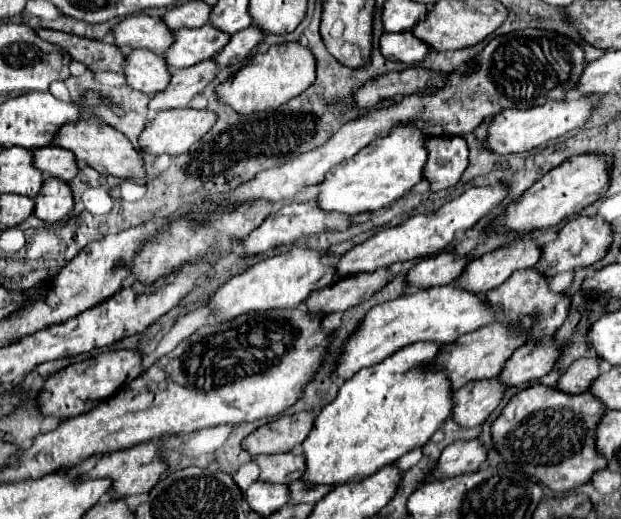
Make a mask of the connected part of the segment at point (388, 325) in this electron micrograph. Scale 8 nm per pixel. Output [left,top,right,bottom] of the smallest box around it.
[336,284,502,380]

